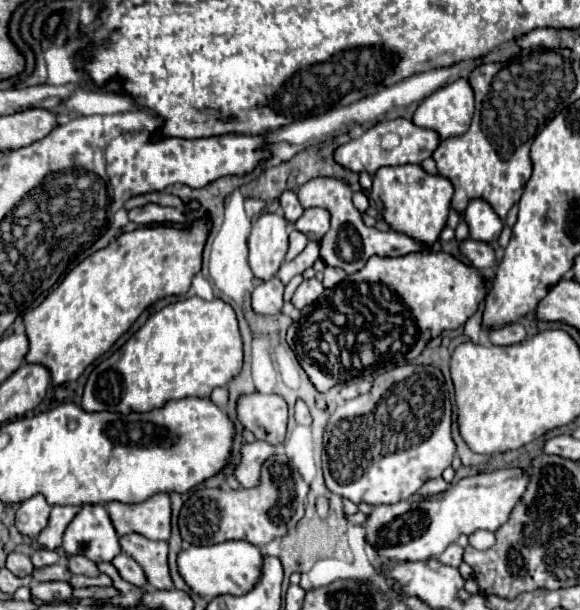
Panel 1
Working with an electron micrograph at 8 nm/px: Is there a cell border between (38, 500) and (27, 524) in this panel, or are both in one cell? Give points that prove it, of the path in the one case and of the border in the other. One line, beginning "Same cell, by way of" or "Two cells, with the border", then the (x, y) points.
Same cell, by way of (33, 513)

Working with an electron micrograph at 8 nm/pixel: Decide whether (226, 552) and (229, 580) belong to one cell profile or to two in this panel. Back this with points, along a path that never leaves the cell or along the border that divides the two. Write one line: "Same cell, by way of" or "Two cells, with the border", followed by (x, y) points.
Same cell, by way of (224, 583)

